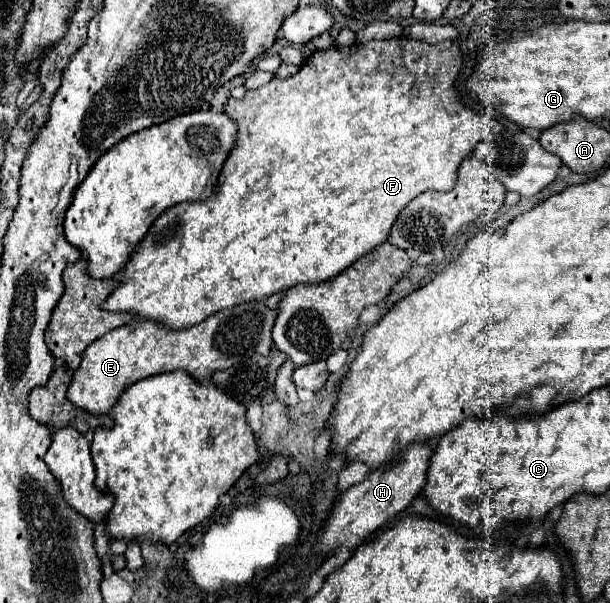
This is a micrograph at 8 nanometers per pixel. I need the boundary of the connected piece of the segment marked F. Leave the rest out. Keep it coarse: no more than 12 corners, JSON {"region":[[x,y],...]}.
{"region":[[456,41],[230,99],[206,201],[104,309],[184,329],[320,283],[506,131]]}

